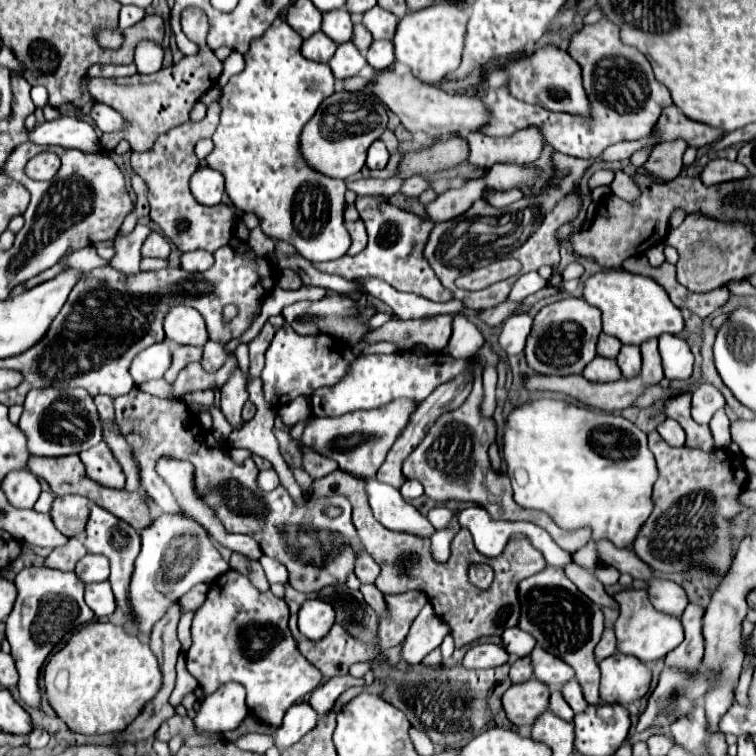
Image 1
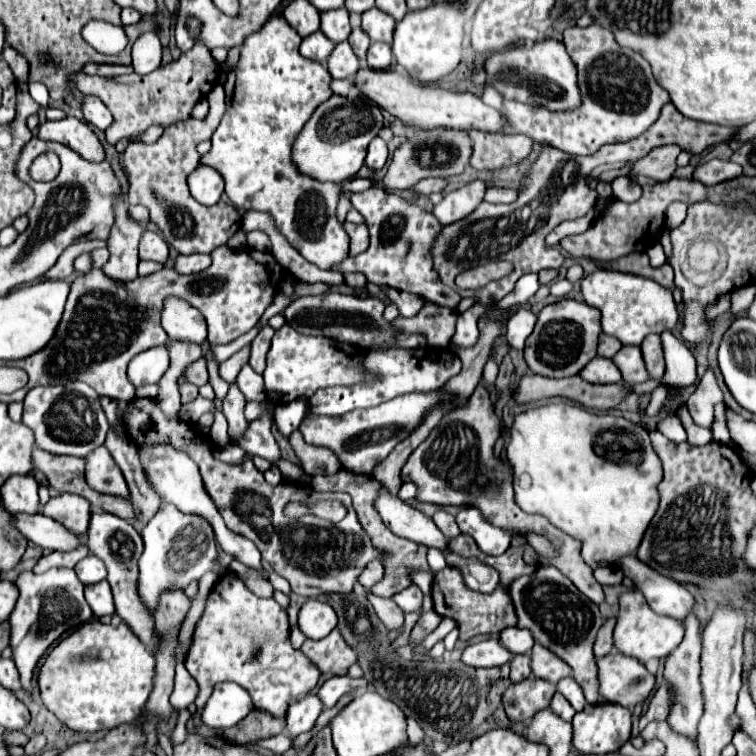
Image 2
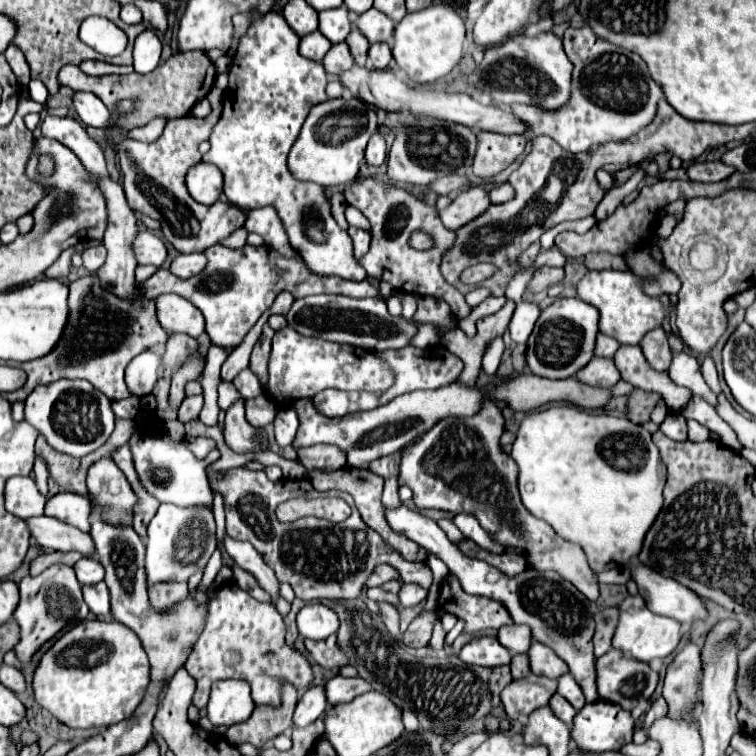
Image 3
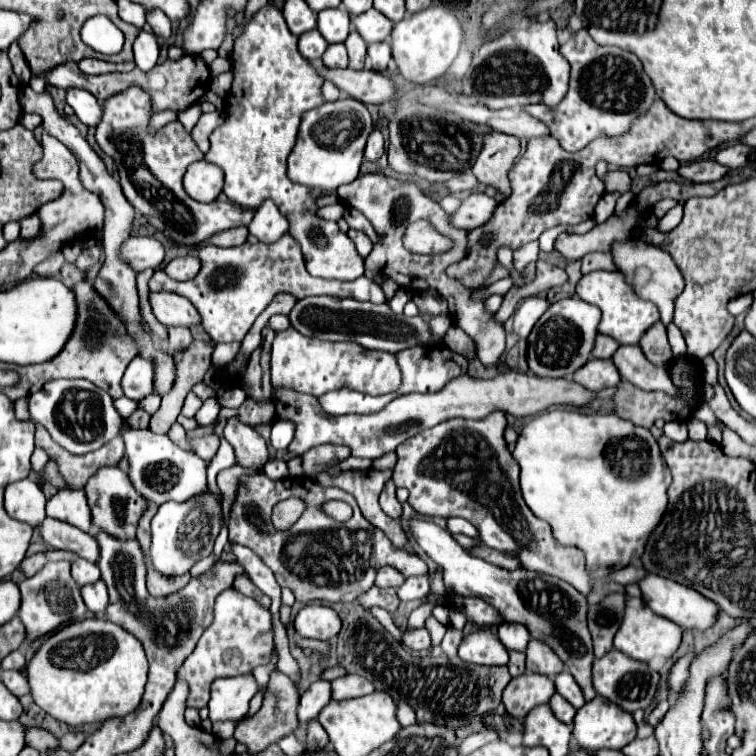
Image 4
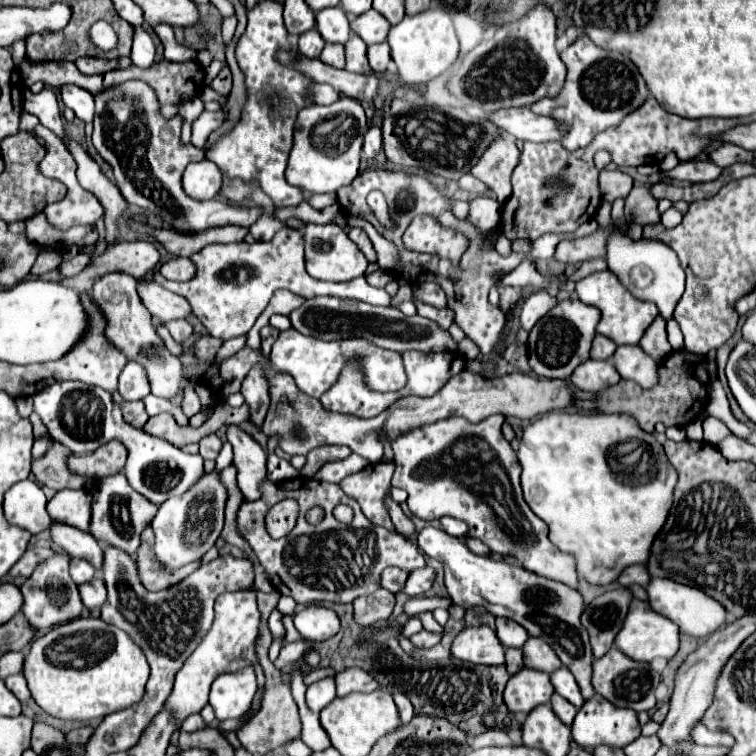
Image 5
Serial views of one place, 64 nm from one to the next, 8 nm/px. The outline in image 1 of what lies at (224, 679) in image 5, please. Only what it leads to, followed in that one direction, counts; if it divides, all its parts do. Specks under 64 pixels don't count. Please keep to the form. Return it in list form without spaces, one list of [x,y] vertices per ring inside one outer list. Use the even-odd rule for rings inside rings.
[[[228,682],[220,686],[214,694],[202,700],[194,726],[198,734],[224,734],[236,730],[244,718],[248,716],[248,708],[244,704],[244,686],[236,682]]]

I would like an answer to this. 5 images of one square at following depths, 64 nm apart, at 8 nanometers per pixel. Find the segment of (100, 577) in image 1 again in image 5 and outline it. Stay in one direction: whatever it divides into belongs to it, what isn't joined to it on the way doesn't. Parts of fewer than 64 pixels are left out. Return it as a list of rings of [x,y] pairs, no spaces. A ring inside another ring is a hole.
[[[74,558],[70,560],[70,576],[76,584],[84,584],[96,576],[96,568],[92,568],[92,564],[88,564],[86,560]]]

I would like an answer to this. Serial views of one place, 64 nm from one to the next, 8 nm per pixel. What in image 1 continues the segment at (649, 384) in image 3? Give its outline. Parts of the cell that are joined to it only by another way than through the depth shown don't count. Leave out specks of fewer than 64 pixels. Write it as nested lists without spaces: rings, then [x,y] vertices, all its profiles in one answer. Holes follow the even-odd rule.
[[[623,345],[620,356],[616,358],[624,378],[634,378],[640,372],[640,346]]]

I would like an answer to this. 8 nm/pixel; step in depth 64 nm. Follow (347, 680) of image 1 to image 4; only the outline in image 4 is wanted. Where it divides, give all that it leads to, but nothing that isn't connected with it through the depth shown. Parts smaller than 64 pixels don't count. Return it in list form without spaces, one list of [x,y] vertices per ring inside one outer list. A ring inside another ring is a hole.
[[[346,674],[342,678],[332,680],[332,700],[348,700],[348,698],[358,698],[364,694],[374,692],[372,682],[364,680],[358,674]]]

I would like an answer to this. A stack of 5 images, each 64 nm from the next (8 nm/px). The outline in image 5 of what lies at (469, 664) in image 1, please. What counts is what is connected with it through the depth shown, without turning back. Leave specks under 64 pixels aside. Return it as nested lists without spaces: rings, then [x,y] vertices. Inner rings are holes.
[[[488,626],[464,628],[452,644],[452,656],[474,664],[498,666],[504,664],[504,646]]]

